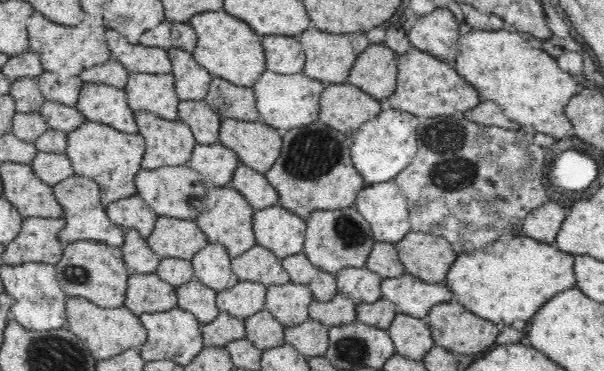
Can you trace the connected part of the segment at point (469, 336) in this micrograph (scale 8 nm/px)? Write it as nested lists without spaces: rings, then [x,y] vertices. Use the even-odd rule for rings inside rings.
[[[454,301],[450,303],[437,303],[429,311],[426,321],[428,322],[435,345],[448,349],[457,355],[484,352],[500,336],[496,323],[477,317],[476,314],[466,310],[464,306]]]

